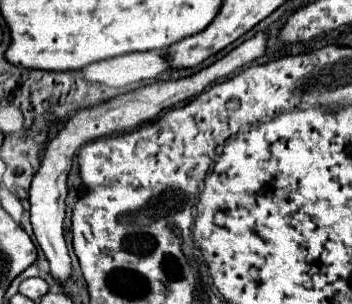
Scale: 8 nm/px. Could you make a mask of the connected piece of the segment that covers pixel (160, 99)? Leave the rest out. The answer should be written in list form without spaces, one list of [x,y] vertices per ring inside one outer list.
[[[258,32],[254,38],[242,42],[240,46],[236,46],[234,50],[230,50],[226,56],[222,56],[220,60],[216,60],[214,64],[198,70],[192,76],[186,78],[178,78],[178,80],[160,80],[160,82],[152,82],[148,86],[142,86],[138,90],[132,90],[128,94],[110,98],[98,106],[86,108],[86,110],[78,110],[68,122],[66,126],[58,132],[58,136],[50,142],[42,164],[32,180],[32,188],[30,188],[30,220],[32,220],[32,228],[36,234],[36,240],[40,244],[40,248],[44,250],[48,262],[50,262],[50,274],[58,284],[66,284],[72,276],[72,264],[70,264],[70,256],[68,256],[68,248],[64,242],[64,216],[66,216],[66,176],[72,168],[72,158],[78,152],[78,148],[86,142],[92,142],[96,138],[102,136],[110,136],[112,132],[124,132],[124,130],[132,130],[142,122],[154,120],[160,112],[170,110],[174,106],[178,106],[180,102],[186,102],[194,96],[198,96],[204,88],[208,88],[212,82],[216,82],[218,78],[228,76],[230,72],[234,72],[236,68],[254,62],[256,58],[260,58],[266,50],[266,34]]]

